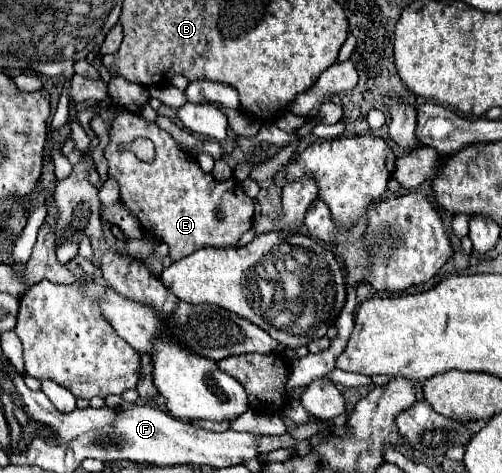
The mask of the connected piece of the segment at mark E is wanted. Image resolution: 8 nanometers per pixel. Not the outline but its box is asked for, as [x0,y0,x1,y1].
[105,112,253,260]

